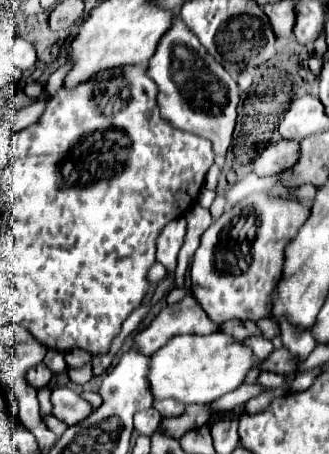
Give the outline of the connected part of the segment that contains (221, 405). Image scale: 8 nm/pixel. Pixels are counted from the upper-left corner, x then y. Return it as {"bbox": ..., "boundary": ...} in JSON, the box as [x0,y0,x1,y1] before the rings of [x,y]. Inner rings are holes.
{"bbox":[211,383,267,411],"boundary":[[[251,383],[251,385],[239,385],[235,391],[223,395],[221,399],[213,401],[211,405],[215,407],[215,411],[233,411],[237,407],[243,407],[249,399],[259,397],[263,391],[267,391],[267,387],[261,387],[259,383]]]}

